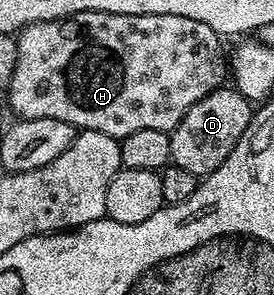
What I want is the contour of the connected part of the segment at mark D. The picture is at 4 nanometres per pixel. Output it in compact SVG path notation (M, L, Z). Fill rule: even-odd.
M222 87L211 91L189 108L187 115L183 115L183 119L169 134L172 164L183 167L183 171L191 171L191 175L199 179L204 179L208 173L215 171L215 167L219 167L219 163L223 163L223 159L227 159L227 155L231 155L235 143L239 143L243 131L247 131L254 112L254 106L235 87Z

